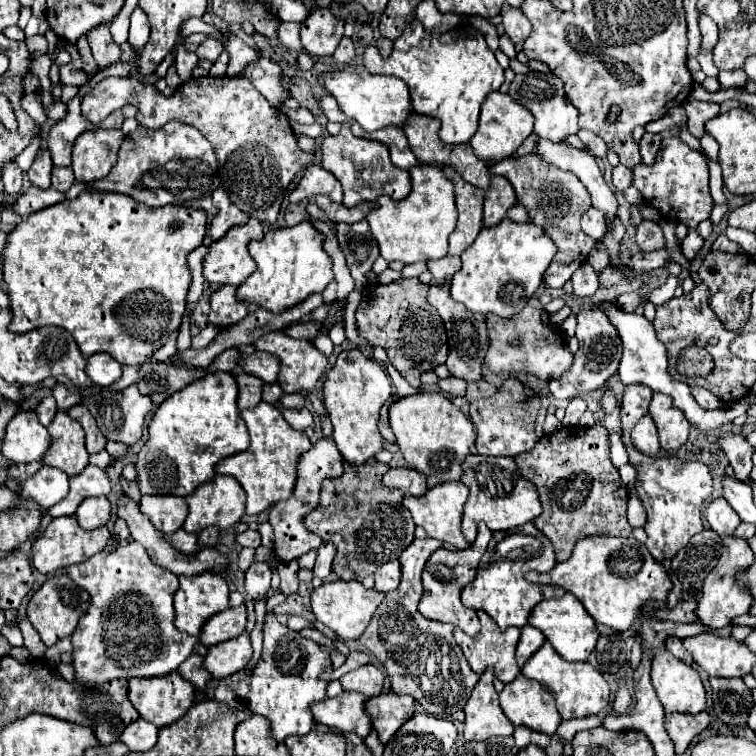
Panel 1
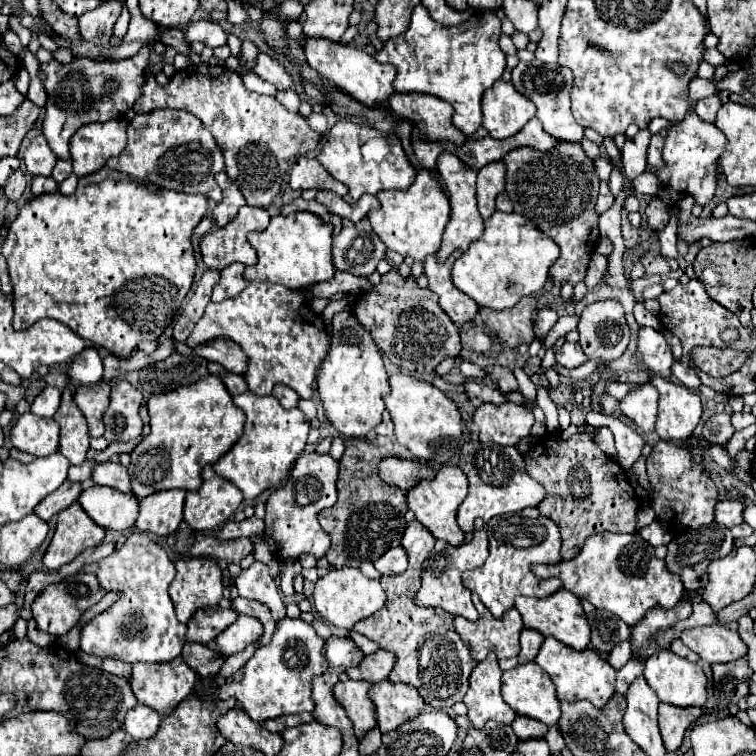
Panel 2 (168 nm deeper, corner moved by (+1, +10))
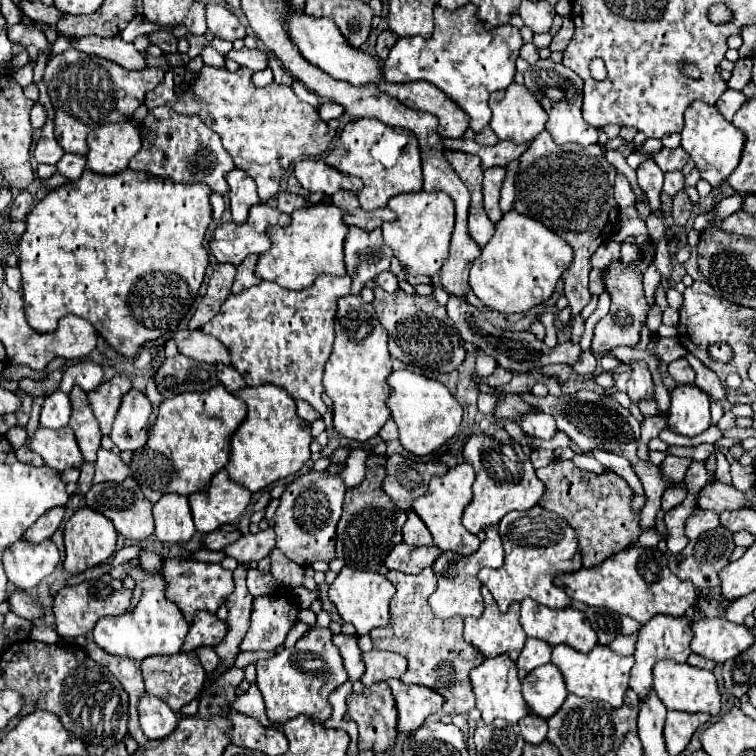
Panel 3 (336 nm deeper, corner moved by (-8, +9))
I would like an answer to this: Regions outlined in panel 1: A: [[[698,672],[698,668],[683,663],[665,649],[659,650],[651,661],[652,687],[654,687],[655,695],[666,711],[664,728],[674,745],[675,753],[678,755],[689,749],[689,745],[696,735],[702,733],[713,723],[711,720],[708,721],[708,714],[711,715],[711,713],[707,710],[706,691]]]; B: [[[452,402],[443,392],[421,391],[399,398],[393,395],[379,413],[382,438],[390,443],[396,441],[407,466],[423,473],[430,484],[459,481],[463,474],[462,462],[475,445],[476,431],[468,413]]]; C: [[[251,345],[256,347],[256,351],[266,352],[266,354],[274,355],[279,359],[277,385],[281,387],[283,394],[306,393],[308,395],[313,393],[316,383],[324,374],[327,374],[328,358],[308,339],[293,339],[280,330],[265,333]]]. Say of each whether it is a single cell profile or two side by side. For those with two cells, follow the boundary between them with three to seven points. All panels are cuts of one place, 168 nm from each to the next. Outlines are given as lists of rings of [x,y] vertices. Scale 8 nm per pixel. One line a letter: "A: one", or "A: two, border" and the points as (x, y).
A: two, border (706, 710), (696, 713), (666, 712)
B: two, border (396, 397), (388, 406), (388, 421), (395, 440)
C: one

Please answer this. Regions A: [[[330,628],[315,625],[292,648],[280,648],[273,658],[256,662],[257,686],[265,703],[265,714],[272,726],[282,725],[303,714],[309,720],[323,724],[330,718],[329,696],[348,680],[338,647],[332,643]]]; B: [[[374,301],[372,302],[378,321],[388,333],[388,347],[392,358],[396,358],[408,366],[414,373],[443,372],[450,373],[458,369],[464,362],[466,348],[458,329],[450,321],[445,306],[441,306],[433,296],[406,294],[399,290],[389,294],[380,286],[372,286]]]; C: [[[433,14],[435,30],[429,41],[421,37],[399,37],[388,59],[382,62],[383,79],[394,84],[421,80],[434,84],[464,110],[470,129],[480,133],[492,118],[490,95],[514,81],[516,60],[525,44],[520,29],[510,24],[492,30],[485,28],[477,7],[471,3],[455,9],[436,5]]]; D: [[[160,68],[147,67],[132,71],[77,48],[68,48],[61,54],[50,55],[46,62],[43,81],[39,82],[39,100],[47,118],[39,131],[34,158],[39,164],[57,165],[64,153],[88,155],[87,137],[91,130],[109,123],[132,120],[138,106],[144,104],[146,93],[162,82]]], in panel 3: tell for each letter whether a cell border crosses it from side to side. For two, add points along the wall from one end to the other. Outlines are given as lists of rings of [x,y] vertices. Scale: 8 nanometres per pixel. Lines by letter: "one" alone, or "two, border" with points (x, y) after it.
A: one
B: one
C: one
D: two, border (43, 81), (53, 108), (54, 136), (65, 152)

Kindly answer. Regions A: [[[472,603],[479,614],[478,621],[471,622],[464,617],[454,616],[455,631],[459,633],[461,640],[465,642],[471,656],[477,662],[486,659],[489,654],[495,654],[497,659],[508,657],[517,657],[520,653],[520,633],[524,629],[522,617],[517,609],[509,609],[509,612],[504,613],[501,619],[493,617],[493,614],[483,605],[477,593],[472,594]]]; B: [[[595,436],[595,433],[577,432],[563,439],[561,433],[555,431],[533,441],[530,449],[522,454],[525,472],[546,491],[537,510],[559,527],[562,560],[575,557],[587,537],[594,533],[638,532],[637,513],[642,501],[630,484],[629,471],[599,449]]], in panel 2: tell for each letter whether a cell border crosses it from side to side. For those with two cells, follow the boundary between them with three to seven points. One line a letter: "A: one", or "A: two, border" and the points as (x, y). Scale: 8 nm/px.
A: one
B: one

